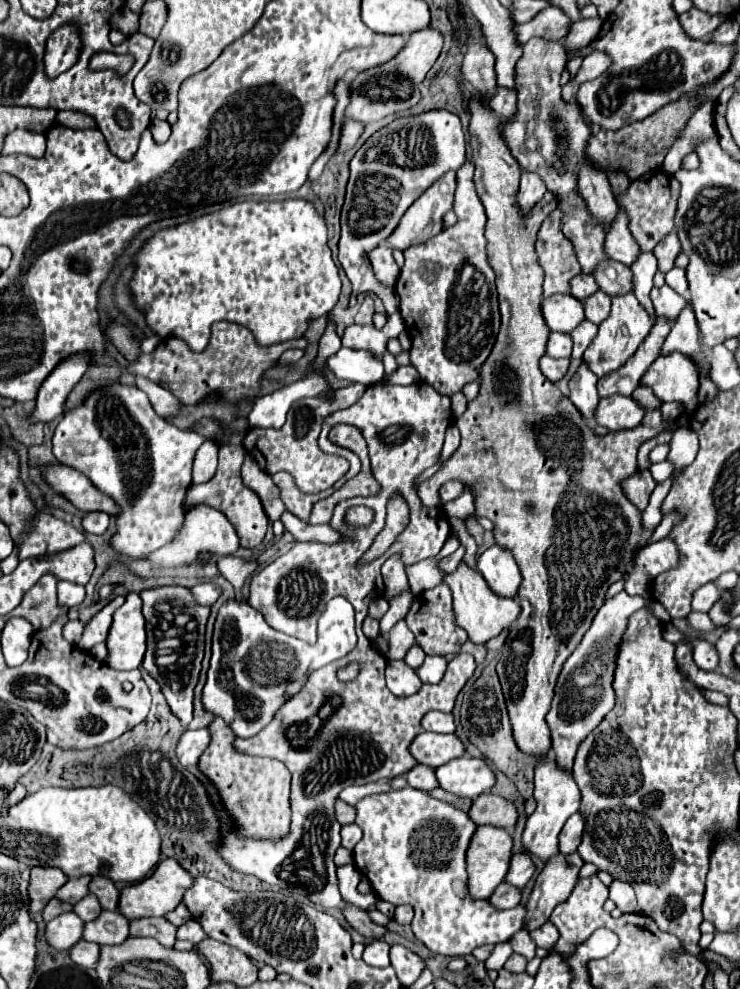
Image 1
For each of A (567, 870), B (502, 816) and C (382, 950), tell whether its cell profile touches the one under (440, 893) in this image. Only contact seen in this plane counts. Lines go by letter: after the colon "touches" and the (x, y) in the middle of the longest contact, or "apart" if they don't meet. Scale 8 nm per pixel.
A: touches (524, 916)
B: touches (471, 819)
C: apart

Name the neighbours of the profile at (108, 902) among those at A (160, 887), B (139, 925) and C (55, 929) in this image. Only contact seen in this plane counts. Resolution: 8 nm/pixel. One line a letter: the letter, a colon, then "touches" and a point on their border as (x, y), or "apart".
A: touches (118, 900)
B: apart
C: apart

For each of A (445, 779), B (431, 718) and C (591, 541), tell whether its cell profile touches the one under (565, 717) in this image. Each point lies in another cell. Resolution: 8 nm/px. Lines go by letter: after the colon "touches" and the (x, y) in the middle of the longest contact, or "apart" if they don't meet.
A: apart
B: apart
C: touches (575, 648)

